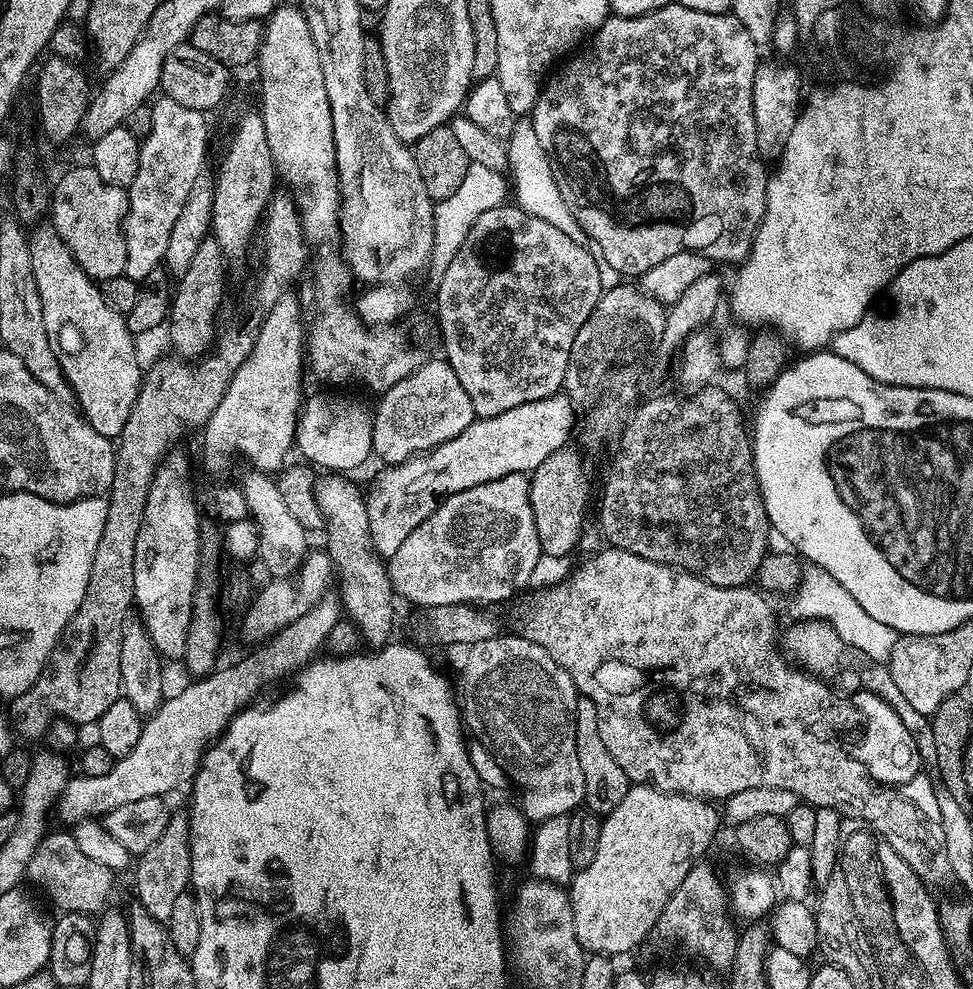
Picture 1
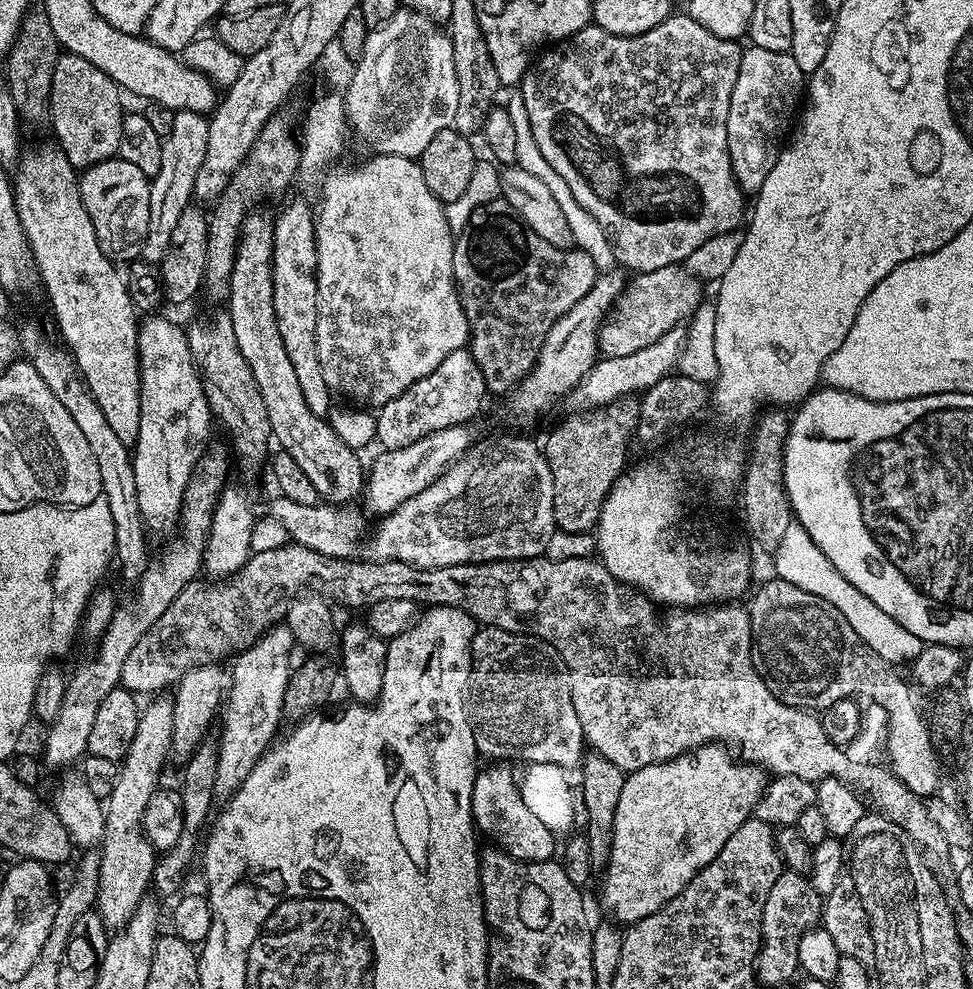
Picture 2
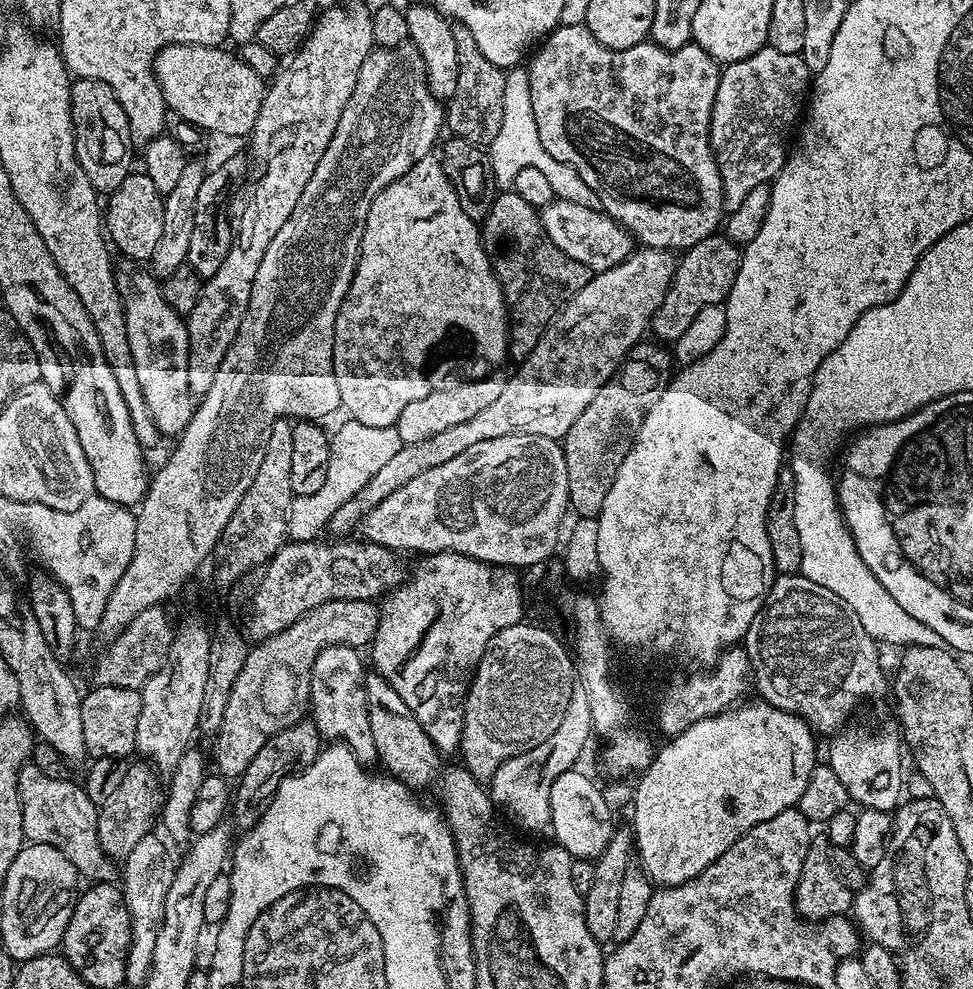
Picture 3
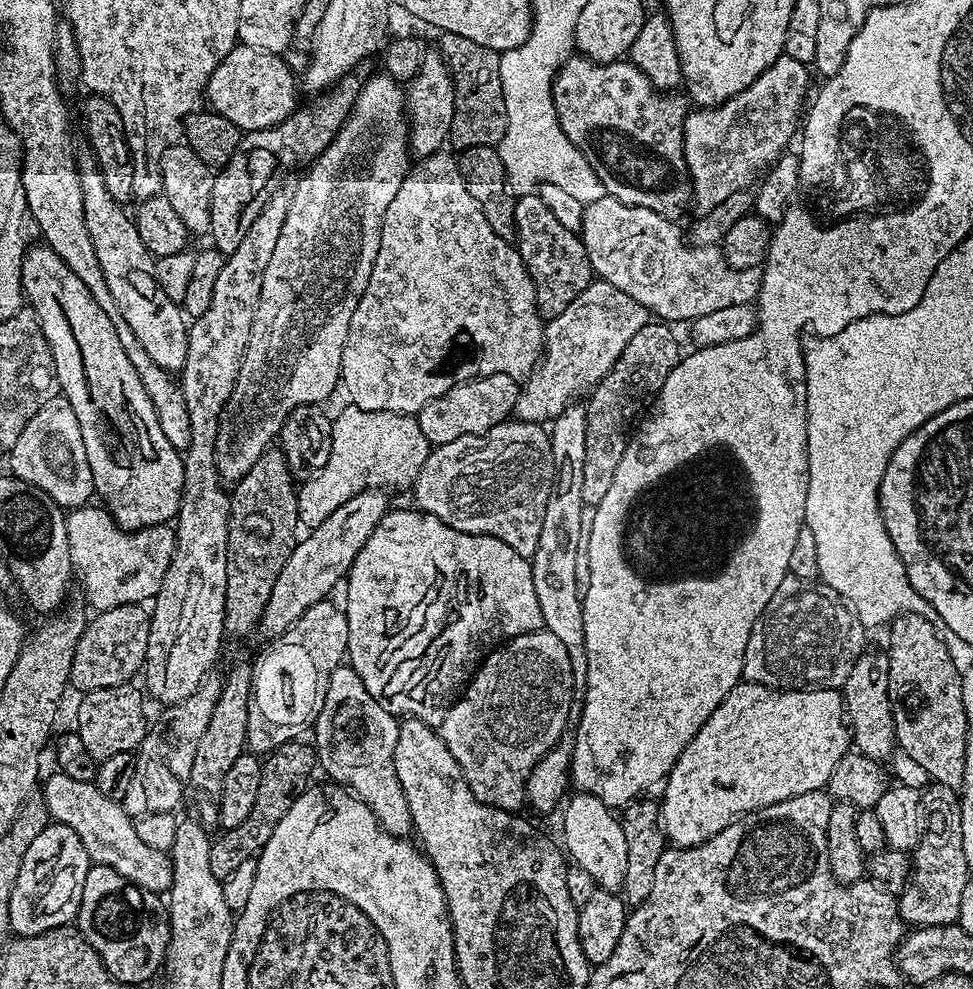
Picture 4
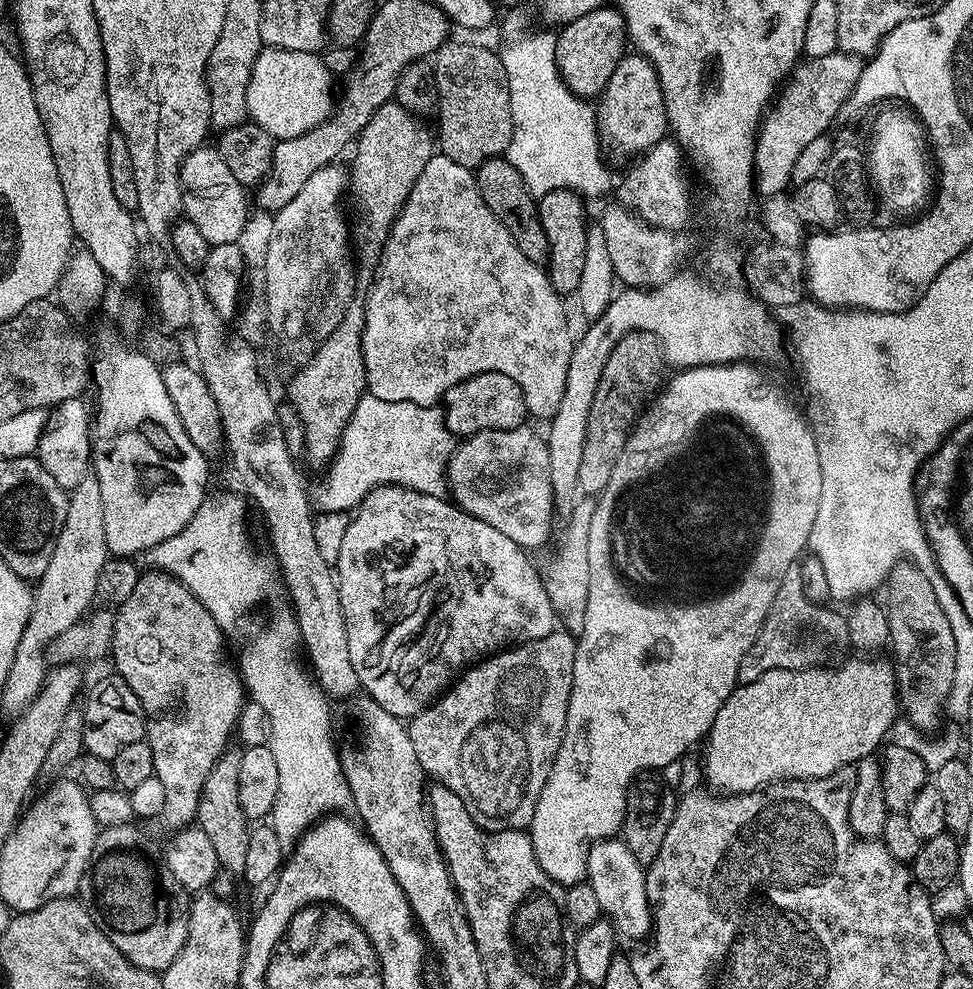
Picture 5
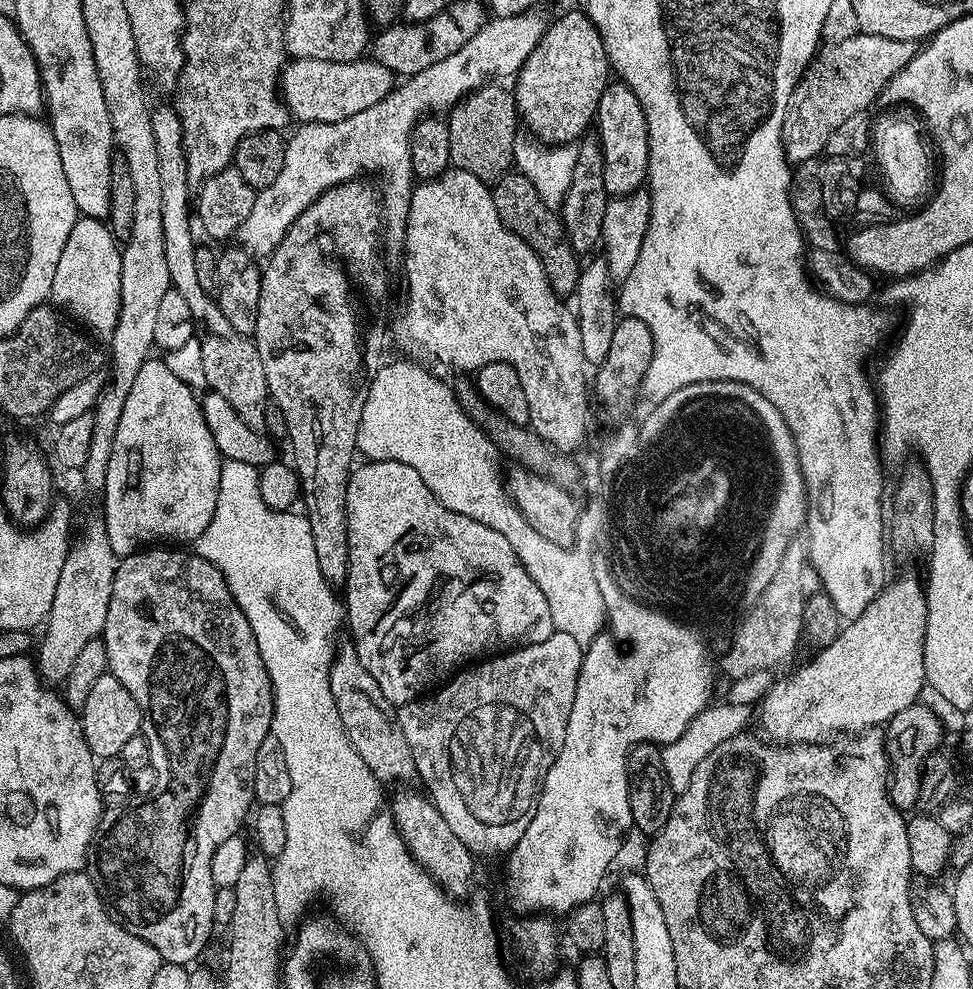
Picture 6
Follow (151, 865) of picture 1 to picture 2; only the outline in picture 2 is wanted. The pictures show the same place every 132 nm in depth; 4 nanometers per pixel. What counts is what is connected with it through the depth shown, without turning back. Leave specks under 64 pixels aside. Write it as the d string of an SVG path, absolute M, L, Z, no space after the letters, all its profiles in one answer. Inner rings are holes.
M204 742L196 749L191 757L183 765L184 781L178 785L180 803L184 814L184 833L178 838L174 847L167 849L159 857L155 870L152 872L152 884L164 896L175 897L181 891L180 883L184 880L184 874L196 846L195 832L204 824L208 811L214 808L212 795L214 794L214 774L218 770L217 745Z

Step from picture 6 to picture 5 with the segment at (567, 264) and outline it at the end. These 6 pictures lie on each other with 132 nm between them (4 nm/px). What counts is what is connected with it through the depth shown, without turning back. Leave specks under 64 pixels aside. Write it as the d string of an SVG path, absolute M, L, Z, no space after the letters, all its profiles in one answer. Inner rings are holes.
M495 156L475 169L476 185L490 210L510 230L514 242L530 258L530 262L544 266L548 262L548 243L542 230L542 222L538 211L537 201L531 192L524 187L522 174L514 170L514 166L504 156Z

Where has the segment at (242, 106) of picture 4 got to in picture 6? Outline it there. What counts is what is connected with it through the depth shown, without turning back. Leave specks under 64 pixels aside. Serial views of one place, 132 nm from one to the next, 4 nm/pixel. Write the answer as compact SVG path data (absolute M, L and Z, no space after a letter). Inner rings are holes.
M373 58L350 63L293 59L281 73L280 93L289 113L299 123L338 122L377 105L395 85L395 73Z

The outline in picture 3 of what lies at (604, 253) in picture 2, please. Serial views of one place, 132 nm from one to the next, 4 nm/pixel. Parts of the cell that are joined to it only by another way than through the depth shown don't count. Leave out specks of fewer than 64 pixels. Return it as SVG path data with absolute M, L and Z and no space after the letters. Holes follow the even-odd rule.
M524 66L509 68L505 71L506 94L502 102L502 127L498 130L498 138L490 145L490 159L496 187L500 190L511 189L518 170L524 166L534 166L540 173L546 174L546 179L553 187L555 195L562 200L569 200L578 206L600 208L600 199L586 182L570 166L558 162L558 158L550 158L542 146L542 138L538 138L538 122L534 122L534 105L530 102L530 78L528 69Z

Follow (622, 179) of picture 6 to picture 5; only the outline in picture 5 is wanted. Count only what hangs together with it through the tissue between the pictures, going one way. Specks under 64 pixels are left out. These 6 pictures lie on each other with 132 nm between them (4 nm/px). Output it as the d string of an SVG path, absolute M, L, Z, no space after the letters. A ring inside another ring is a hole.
M625 54L618 62L618 66L614 66L614 74L610 74L610 82L606 85L604 91L600 93L598 103L594 108L596 114L596 130L600 134L603 151L609 157L617 156L620 160L626 159L627 156L639 158L644 153L650 151L659 140L669 135L668 111L664 105L660 75L656 73L656 67L645 56Z

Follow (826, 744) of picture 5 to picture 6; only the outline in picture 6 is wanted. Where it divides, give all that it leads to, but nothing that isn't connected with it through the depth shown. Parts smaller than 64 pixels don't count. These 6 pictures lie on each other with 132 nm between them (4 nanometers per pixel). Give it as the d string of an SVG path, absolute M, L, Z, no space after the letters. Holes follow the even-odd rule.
M904 576L901 580L894 581L893 584L892 581L885 583L882 591L874 598L874 602L870 602L870 606L866 606L866 610L862 610L862 614L858 618L847 621L847 623L841 627L840 632L834 638L834 642L823 645L823 647L817 651L820 653L818 653L809 664L804 664L801 668L794 669L789 676L784 676L781 680L779 677L779 679L773 683L772 688L769 689L763 700L758 704L758 720L760 716L761 728L759 731L763 733L769 741L775 742L780 746L822 744L829 738L836 738L841 734L859 734L861 732L879 729L881 726L887 725L888 721L894 718L896 714L901 713L902 710L911 704L917 703L920 699L920 691L923 690L926 685L923 666L923 644L924 635L926 634L928 600L925 596L925 591L925 585L921 583L921 581L919 584L912 576Z

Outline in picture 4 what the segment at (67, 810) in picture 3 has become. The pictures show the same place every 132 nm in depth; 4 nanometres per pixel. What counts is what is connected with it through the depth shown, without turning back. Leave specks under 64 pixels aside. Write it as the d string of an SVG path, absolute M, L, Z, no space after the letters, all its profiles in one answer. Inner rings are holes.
M58 770L53 771L53 776L46 780L43 781L45 784L42 799L48 807L49 817L55 823L70 826L82 838L92 864L118 870L118 874L122 874L125 880L139 885L145 892L167 893L172 887L172 861L169 853L146 846L146 842L138 838L133 817L124 811L121 801L104 796L95 783L74 782L74 778Z

